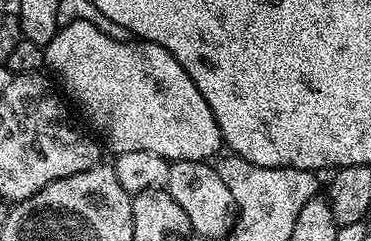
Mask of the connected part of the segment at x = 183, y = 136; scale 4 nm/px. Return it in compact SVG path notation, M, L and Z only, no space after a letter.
M69 21L56 31L51 42L45 46L45 65L59 76L64 89L62 92L67 92L79 104L80 111L95 124L94 132L111 144L112 154L153 151L169 162L207 161L218 149L224 148L217 119L213 111L209 111L205 95L197 91L197 83L189 79L185 67L177 63L165 47L138 39L114 41L105 35L105 31L93 27L93 23Z

